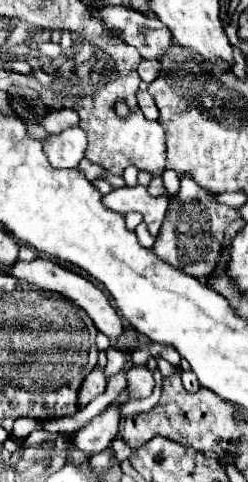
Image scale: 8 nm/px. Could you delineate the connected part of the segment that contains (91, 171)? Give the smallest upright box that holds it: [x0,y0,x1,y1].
[79,159,105,181]

